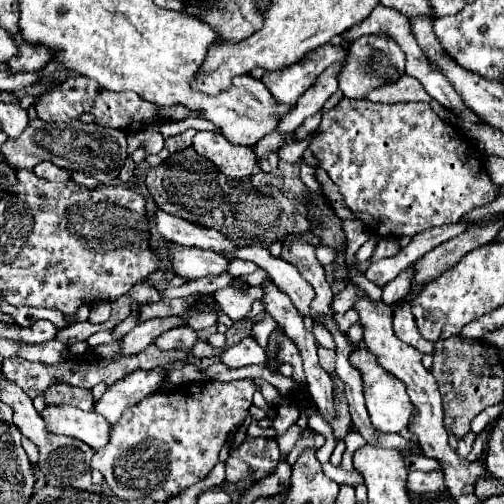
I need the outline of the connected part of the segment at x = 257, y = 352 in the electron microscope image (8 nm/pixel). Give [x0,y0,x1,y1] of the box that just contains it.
[222,336,264,368]

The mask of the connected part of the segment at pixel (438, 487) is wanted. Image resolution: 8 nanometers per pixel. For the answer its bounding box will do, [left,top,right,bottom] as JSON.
[408,470,446,492]

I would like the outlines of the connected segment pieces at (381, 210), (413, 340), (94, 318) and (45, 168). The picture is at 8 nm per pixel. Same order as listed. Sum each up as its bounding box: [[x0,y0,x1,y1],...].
[[310,98,500,236],[394,300,434,354],[88,300,110,324],[34,162,70,182]]

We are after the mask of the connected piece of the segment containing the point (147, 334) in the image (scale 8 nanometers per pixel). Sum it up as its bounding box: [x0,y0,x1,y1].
[122,318,184,354]

